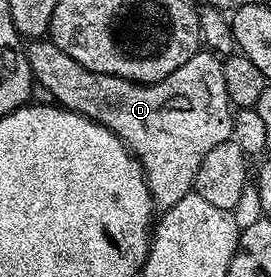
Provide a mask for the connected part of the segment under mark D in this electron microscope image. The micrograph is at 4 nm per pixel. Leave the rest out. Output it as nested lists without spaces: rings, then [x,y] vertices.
[[[48,40],[30,41],[24,52],[29,57],[34,83],[53,94],[56,105],[103,124],[103,128],[119,136],[143,168],[154,207],[162,211],[194,191],[195,172],[199,172],[203,156],[215,144],[232,139],[235,107],[227,96],[222,59],[216,53],[192,54],[187,64],[175,68],[171,76],[150,84],[91,72],[91,68],[83,68]]]

